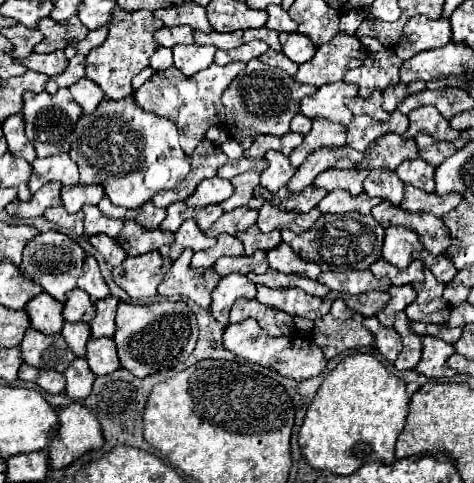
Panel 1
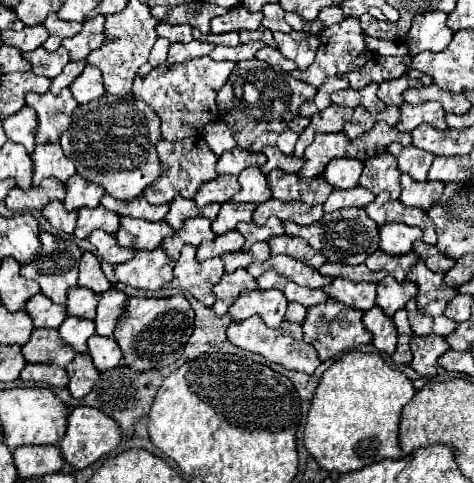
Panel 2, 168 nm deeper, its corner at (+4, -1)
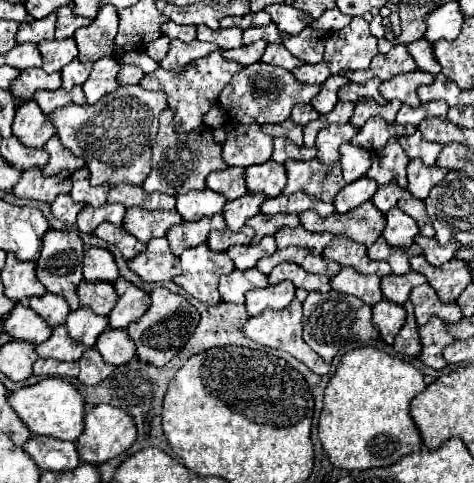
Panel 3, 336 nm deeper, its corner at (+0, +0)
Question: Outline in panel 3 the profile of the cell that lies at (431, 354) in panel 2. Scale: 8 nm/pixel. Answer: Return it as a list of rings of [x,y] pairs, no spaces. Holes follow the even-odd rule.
[[[431,318],[419,328],[419,336],[423,344],[419,360],[435,370],[445,368],[447,362],[443,360],[443,348],[453,342],[453,336],[447,332],[447,324],[441,318]]]

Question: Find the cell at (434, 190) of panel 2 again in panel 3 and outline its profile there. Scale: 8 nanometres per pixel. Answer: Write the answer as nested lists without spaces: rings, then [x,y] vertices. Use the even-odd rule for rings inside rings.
[[[411,160],[407,166],[407,178],[409,178],[409,192],[419,198],[425,200],[429,196],[429,190],[439,184],[445,174],[449,170],[447,168],[439,168],[439,166],[423,166],[421,160]]]

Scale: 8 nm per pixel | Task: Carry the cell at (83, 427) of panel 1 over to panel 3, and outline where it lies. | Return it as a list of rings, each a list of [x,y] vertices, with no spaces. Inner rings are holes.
[[[95,406],[85,416],[85,430],[75,446],[83,462],[103,464],[123,454],[137,440],[133,418],[115,406]]]

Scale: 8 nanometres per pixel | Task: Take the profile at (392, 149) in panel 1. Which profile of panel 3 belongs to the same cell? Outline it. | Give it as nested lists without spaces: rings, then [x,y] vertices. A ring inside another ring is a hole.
[[[381,116],[369,118],[363,128],[359,128],[357,136],[351,140],[351,144],[363,146],[367,150],[379,150],[391,136],[407,136],[413,134],[415,126],[399,126],[399,124],[387,124]]]

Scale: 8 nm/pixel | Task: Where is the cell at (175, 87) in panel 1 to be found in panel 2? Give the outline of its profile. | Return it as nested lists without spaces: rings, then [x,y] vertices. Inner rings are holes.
[[[201,57],[195,61],[187,61],[181,65],[159,65],[145,77],[135,77],[133,81],[133,95],[145,101],[161,119],[161,135],[167,141],[179,141],[185,137],[201,135],[203,125],[217,119],[217,105],[215,97],[223,83],[227,81],[229,73],[235,69],[237,63],[223,61],[217,63],[211,57]]]

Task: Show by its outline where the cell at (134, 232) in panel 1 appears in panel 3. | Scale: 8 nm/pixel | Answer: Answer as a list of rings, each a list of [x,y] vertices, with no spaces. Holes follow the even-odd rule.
[[[127,208],[127,214],[125,214],[125,220],[123,220],[123,228],[137,236],[141,242],[149,242],[151,238],[159,238],[159,236],[165,236],[165,232],[173,226],[173,224],[179,224],[183,218],[179,216],[177,210],[145,210],[145,208]]]

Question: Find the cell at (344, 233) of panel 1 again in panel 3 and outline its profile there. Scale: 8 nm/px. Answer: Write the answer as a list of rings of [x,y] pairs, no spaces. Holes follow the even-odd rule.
[[[365,202],[347,214],[319,216],[317,212],[301,212],[301,226],[309,232],[331,232],[335,236],[349,236],[365,246],[371,246],[385,228],[385,214],[373,202]]]

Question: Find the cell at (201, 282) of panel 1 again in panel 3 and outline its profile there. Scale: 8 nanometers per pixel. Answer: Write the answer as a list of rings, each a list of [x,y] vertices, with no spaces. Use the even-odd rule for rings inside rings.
[[[201,244],[183,250],[179,258],[183,274],[177,276],[173,282],[181,286],[187,292],[187,296],[193,296],[207,306],[219,304],[221,302],[221,296],[217,292],[219,276],[229,274],[235,268],[227,252],[211,252],[207,244]]]

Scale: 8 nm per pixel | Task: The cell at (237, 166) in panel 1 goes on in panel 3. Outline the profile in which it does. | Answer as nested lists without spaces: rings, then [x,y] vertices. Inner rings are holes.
[[[227,124],[227,140],[223,142],[223,160],[229,166],[253,166],[271,158],[273,138],[261,132],[259,124]]]

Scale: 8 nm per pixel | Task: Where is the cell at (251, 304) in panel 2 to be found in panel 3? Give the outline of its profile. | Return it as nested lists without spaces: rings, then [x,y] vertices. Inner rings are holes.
[[[285,280],[275,286],[267,286],[263,290],[255,288],[255,290],[247,292],[245,306],[247,306],[249,316],[257,316],[265,310],[287,308],[293,298],[295,298],[295,286],[291,284],[291,280]]]

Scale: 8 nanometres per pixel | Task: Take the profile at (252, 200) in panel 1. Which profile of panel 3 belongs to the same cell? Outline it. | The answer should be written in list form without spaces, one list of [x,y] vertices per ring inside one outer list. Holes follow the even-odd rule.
[[[273,160],[247,168],[247,190],[251,194],[263,192],[265,196],[271,196],[271,198],[279,196],[285,182],[287,182],[285,166],[275,164]]]

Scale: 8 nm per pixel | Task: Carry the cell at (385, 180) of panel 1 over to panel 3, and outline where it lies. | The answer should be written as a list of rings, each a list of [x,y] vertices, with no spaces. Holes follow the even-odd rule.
[[[391,138],[379,152],[373,152],[373,166],[367,176],[373,178],[379,186],[397,182],[401,188],[407,188],[407,164],[409,158],[397,138]]]

